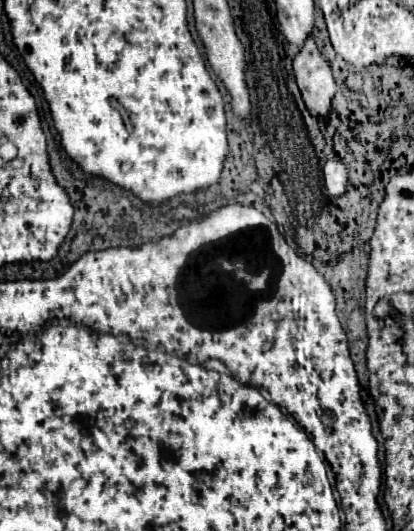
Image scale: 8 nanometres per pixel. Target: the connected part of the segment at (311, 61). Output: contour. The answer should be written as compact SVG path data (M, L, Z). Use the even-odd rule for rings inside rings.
M308 36L300 52L294 56L294 74L308 110L314 116L324 116L330 110L336 84L330 64L322 58L312 36Z

